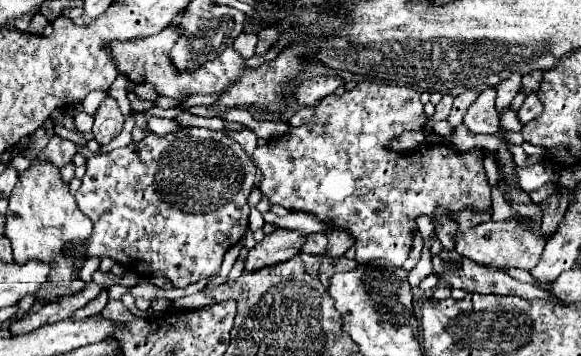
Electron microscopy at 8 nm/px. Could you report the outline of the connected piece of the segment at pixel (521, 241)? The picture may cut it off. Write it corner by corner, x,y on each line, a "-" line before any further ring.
483,222
477,224
473,230
469,232
457,232
455,234
457,240
457,252
465,254
467,258
475,260
481,266
489,266
489,268
525,268
525,270
533,270
533,266
537,266
543,246
539,246
539,236
533,234
531,226
521,226
517,222

